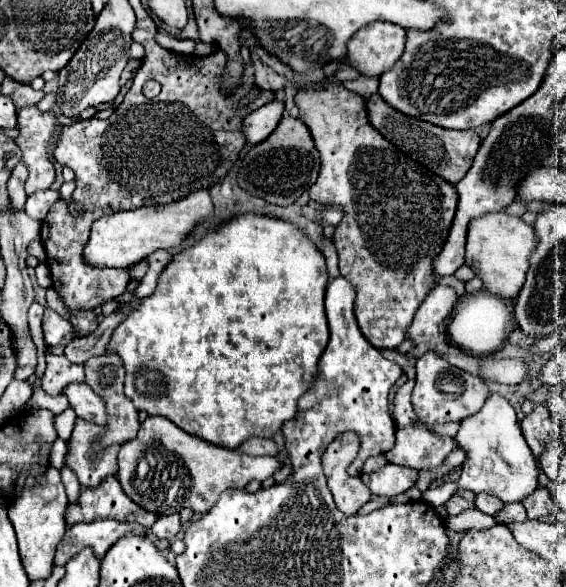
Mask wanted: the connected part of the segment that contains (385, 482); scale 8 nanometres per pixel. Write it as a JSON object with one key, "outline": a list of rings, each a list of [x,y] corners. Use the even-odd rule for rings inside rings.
{"outline":[[[386,464],[372,474],[362,474],[360,478],[374,496],[396,496],[414,486],[414,482],[418,480],[418,472],[396,464]]]}

